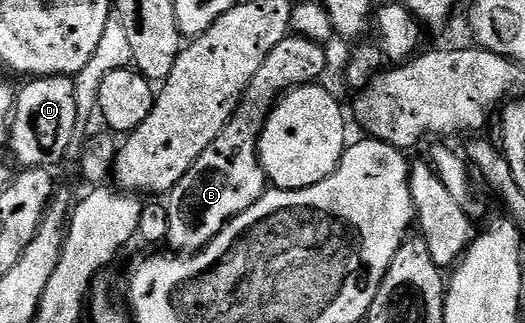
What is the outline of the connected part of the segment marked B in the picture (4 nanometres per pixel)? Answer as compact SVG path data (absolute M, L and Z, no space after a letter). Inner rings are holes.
M288 35L263 58L263 66L245 87L241 105L223 126L223 134L195 158L191 170L167 194L168 247L177 254L200 252L219 234L225 223L252 206L267 190L267 177L257 153L257 139L277 101L291 88L317 84L329 64L326 45L302 36Z

